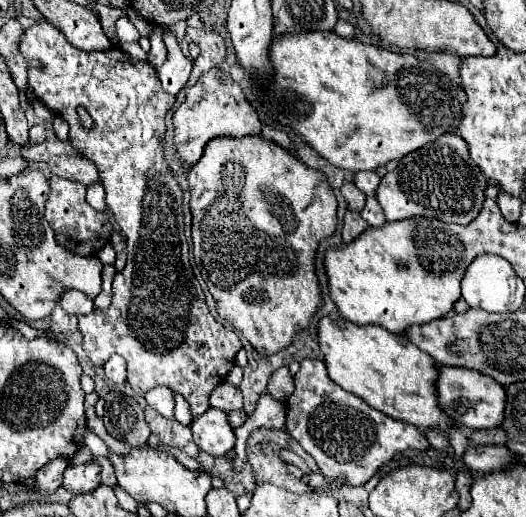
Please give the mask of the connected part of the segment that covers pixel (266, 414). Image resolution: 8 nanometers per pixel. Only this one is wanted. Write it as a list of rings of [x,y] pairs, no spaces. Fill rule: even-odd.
[[[263,393],[255,413],[247,419],[247,423],[239,429],[235,429],[237,445],[235,445],[235,457],[233,457],[233,469],[241,471],[245,467],[245,443],[249,439],[249,433],[253,429],[266,428],[283,429],[285,425],[285,405],[277,399],[273,399],[269,393]]]

